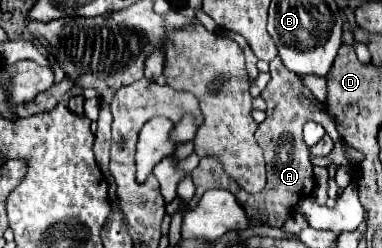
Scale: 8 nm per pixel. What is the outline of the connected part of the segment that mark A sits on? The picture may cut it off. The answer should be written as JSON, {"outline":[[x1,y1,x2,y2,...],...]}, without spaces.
{"outline":[[281,60,271,62,271,82,269,86,261,92,261,98,267,104,265,122,259,124,255,132,257,144,263,148,265,162,267,162,267,186,259,194,247,194,227,172,223,172,223,166,217,158,201,158,199,166,191,172,193,184,195,184,195,196,187,208,195,208,199,198,213,188,225,188,233,192,243,210,247,212,251,226,255,224,269,224,269,226,281,226,285,218,293,212,293,208,303,200,303,196,311,196,315,190,315,178,313,178,313,164,309,162,309,146,303,140,303,124,309,120,319,120,315,114,319,114,323,104,313,98,313,94,301,84,301,80,289,72]]}

